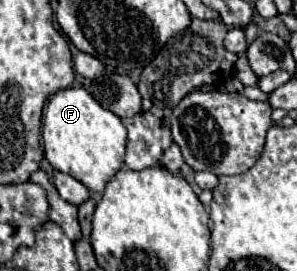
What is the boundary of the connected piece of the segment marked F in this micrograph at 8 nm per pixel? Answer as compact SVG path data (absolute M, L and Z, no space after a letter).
M84 87L62 89L48 99L42 117L42 139L44 155L50 165L72 175L94 193L102 193L106 183L124 163L126 127L122 119L98 105Z

